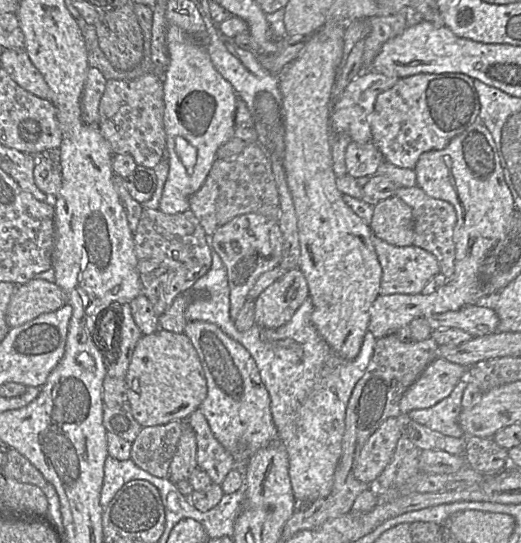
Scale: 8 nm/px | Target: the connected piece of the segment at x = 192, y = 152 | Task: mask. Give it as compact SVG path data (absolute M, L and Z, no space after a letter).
M168 25L169 64L163 76L166 152L169 172L158 209L165 214L189 209L190 197L203 185L217 149L234 133L237 94L215 69L207 48L176 25Z

